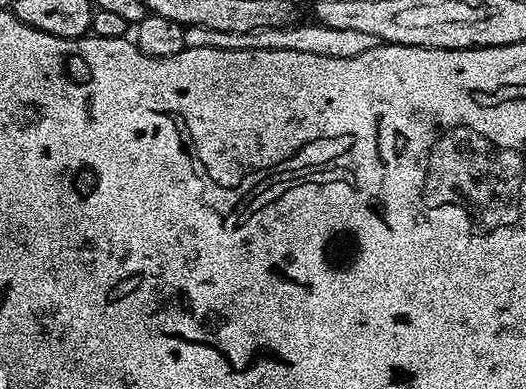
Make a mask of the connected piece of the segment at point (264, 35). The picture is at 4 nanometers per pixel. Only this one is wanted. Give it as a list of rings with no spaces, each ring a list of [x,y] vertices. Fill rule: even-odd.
[[[324,25],[296,26],[261,28],[259,31],[246,33],[214,32],[208,28],[186,27],[184,41],[187,47],[215,47],[229,51],[299,51],[337,59],[360,57],[360,53],[368,53],[368,49],[377,47],[380,43],[379,39],[372,37],[372,33],[360,33],[356,29],[328,29]]]

